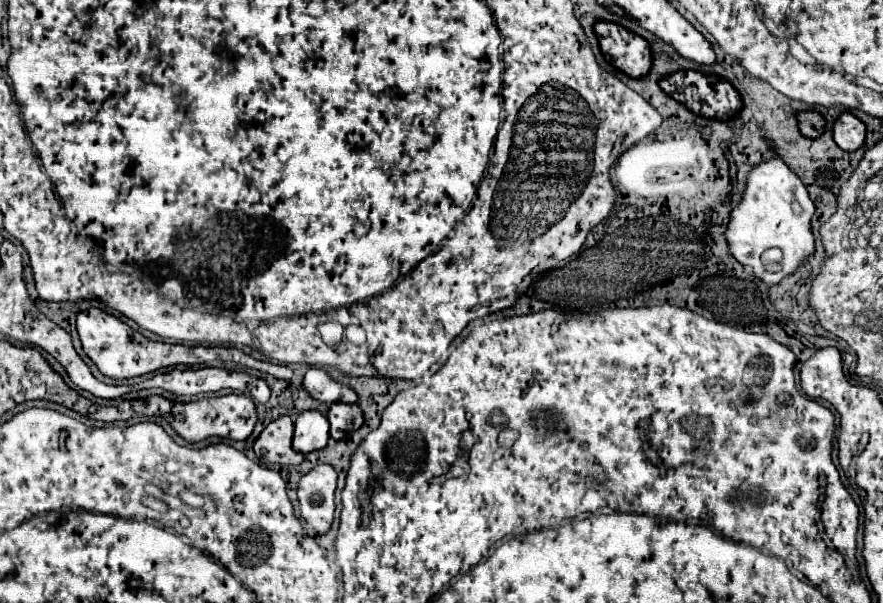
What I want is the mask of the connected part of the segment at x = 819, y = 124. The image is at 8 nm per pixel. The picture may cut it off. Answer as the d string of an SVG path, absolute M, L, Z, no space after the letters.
M802 111L798 113L798 127L808 139L818 139L824 133L826 121L818 111Z

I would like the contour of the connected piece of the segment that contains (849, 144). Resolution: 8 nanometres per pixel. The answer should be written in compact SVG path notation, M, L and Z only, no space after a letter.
M842 113L834 123L834 141L844 151L858 151L866 139L866 125L852 113Z

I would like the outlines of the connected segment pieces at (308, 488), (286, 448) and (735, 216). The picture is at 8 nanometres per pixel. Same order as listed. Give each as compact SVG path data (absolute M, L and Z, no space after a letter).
M316 465L298 485L300 513L316 533L326 533L334 519L336 471L330 465Z
M280 417L266 425L260 437L254 441L254 453L260 463L274 463L274 465L300 465L304 455L298 455L292 449L292 435L294 435L294 421L290 417Z
M778 157L762 161L750 171L744 197L730 213L730 223L726 229L730 251L742 265L752 267L760 281L776 285L814 255L812 215L814 203L800 177Z

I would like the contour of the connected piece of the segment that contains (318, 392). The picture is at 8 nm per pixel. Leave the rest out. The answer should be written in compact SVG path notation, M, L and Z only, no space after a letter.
M308 369L306 375L304 375L304 389L310 393L312 399L320 401L320 403L326 403L326 405L332 405L332 403L356 403L358 397L356 393L342 385L342 383L336 383L332 381L322 369Z

